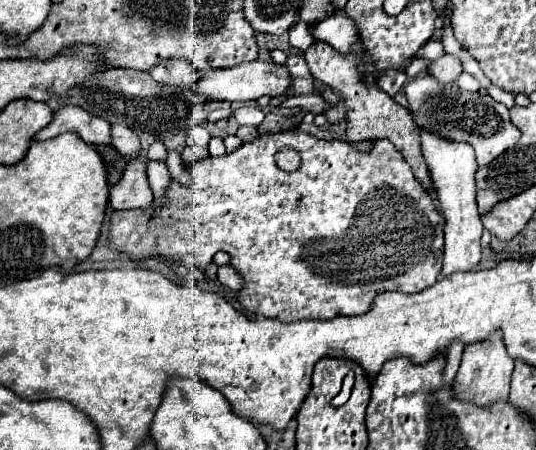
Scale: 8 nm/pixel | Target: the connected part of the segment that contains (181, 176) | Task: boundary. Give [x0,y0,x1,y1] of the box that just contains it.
[166,152,194,188]

